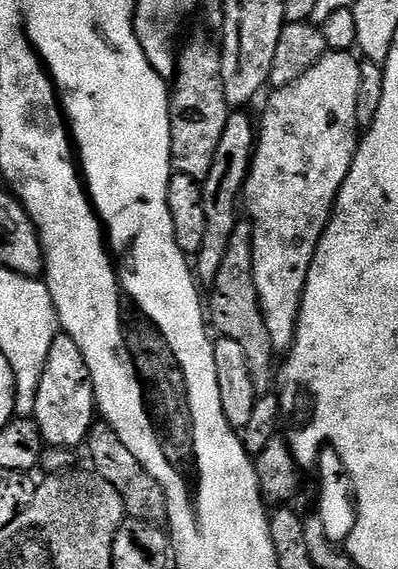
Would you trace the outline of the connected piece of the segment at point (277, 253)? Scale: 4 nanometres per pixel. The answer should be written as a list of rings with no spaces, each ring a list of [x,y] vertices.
[[[327,52],[295,82],[270,93],[272,95],[262,113],[262,125],[260,121],[256,129],[254,156],[250,159],[250,172],[246,174],[241,200],[245,216],[252,222],[254,231],[252,263],[258,302],[264,315],[264,327],[268,327],[272,347],[278,355],[289,353],[294,345],[308,271],[322,232],[334,212],[334,200],[338,198],[340,187],[352,167],[354,152],[358,149],[360,128],[356,121],[356,97],[360,83],[360,61],[353,52]]]

